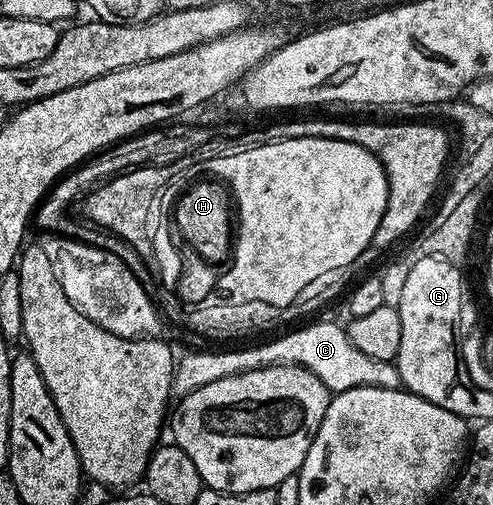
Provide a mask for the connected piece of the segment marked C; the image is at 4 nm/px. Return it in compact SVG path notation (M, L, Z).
M312 323L309 327L300 327L289 335L280 335L269 343L260 343L257 347L244 347L241 351L192 351L189 355L179 356L172 372L172 390L177 396L189 395L194 389L202 385L210 385L210 381L218 381L222 377L230 377L234 373L242 373L259 367L273 367L276 363L294 363L298 367L306 368L322 385L328 387L329 392L345 391L355 387L385 387L394 389L400 387L400 374L395 362L387 363L378 361L374 357L366 357L360 349L354 349L354 345L348 337L347 330L336 323Z

